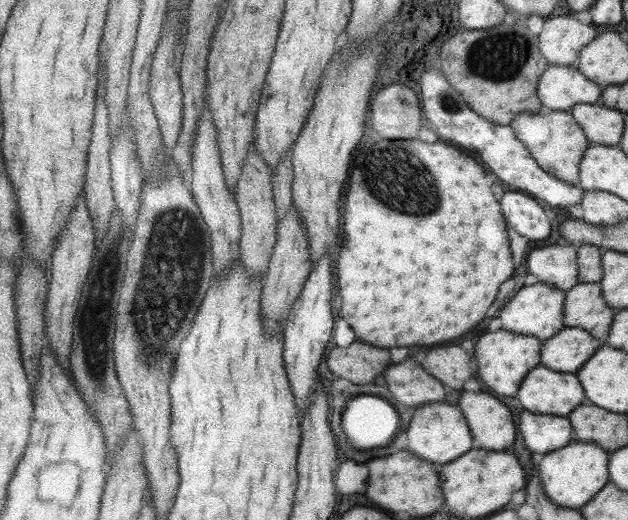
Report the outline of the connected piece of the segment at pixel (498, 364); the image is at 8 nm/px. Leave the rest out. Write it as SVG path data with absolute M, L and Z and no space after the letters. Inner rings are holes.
M505 330L487 332L475 344L477 376L493 394L515 397L523 377L531 368L540 364L541 345L542 341L531 335L520 335Z

